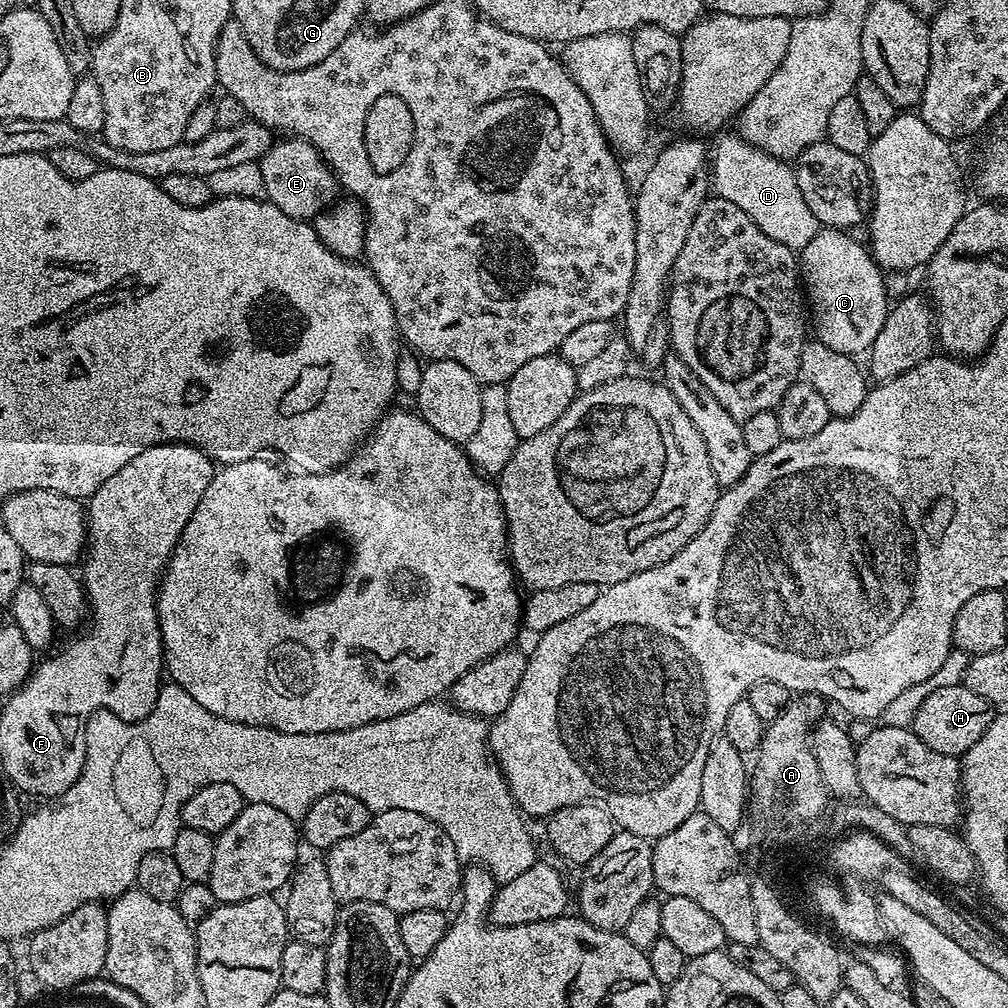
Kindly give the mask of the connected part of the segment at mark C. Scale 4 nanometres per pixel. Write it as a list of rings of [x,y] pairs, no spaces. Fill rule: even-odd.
[[[821,227],[820,232],[814,234],[814,238],[810,238],[804,248],[799,249],[798,267],[802,288],[810,305],[810,320],[814,325],[815,339],[830,346],[830,350],[838,350],[853,358],[859,357],[859,352],[867,353],[874,338],[878,338],[878,330],[882,330],[882,322],[886,322],[890,311],[888,292],[884,289],[885,273],[876,263],[871,251],[865,245],[863,248],[847,231]]]

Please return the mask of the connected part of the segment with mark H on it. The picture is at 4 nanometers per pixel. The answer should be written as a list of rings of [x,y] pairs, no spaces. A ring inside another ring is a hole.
[[[961,682],[934,690],[934,694],[918,706],[910,727],[930,750],[938,750],[938,754],[943,756],[960,758],[966,750],[970,750],[970,746],[974,746],[974,742],[978,742],[978,738],[982,738],[982,734],[986,734],[993,715],[994,705]]]

